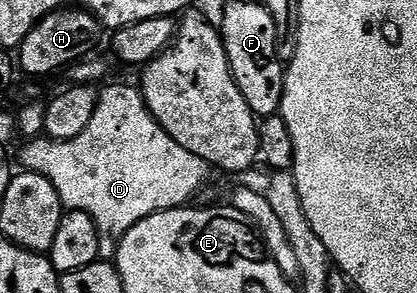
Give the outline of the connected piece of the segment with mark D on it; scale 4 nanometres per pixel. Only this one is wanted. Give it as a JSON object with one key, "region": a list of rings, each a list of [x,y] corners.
{"region":[[[111,84],[100,91],[97,110],[89,126],[72,140],[52,140],[50,138],[31,138],[26,141],[19,160],[24,169],[47,176],[57,190],[64,209],[72,212],[84,212],[93,218],[99,231],[99,254],[111,258],[118,253],[119,242],[131,227],[149,214],[181,208],[192,203],[191,195],[202,186],[199,177],[201,161],[197,154],[189,154],[185,146],[177,146],[173,138],[151,116],[143,93],[138,87],[130,88],[127,84]]]}

